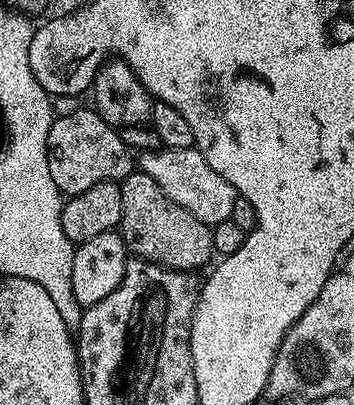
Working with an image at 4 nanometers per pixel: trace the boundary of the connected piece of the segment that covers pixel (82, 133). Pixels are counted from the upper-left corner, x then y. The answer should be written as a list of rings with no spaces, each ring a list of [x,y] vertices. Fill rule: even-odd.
[[[91,107],[75,109],[72,113],[60,112],[56,116],[49,127],[47,158],[49,175],[53,175],[53,183],[57,183],[63,195],[89,191],[89,187],[106,181],[122,183],[137,165],[132,150],[123,141],[122,132],[105,123],[105,119],[101,119],[101,115]]]

